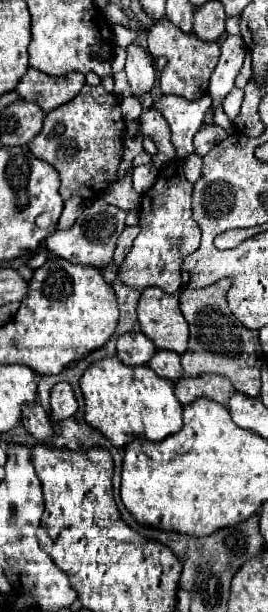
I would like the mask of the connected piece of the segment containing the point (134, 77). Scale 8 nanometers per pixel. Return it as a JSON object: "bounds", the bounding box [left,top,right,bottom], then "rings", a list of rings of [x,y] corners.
{"bounds":[126,45,154,99],"rings":[[[130,45],[126,51],[128,51],[126,75],[128,75],[130,93],[132,97],[140,99],[154,85],[154,65],[152,59],[138,45]]]}

